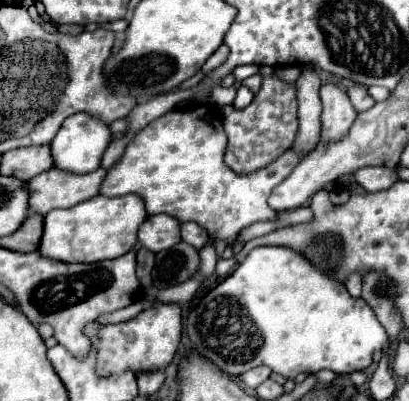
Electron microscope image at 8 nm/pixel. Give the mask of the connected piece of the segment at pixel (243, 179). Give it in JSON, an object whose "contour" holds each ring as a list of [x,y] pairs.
{"contour":[[[213,105],[173,109],[151,121],[135,135],[125,155],[109,169],[101,185],[101,195],[119,197],[137,193],[147,203],[149,215],[167,213],[181,223],[195,221],[207,229],[213,241],[225,241],[227,245],[233,245],[245,227],[257,221],[275,220],[278,213],[267,207],[267,197],[273,187],[291,175],[301,157],[289,149],[267,167],[237,175],[223,161],[225,131],[217,121],[221,121],[221,117]]]}

